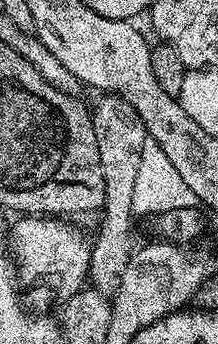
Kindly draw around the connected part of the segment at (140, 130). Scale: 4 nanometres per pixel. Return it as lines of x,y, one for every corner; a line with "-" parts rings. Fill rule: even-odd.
104,95
101,101
91,106
90,114
94,127
94,139
98,139
98,159
102,163
102,183
104,184
104,208
99,214
100,230
96,241
91,242
92,254
88,268
91,288
106,298
113,298
121,286
122,275
134,252
132,245
132,196
138,176
138,163
142,163
142,147
149,140
144,124
123,99
115,95

